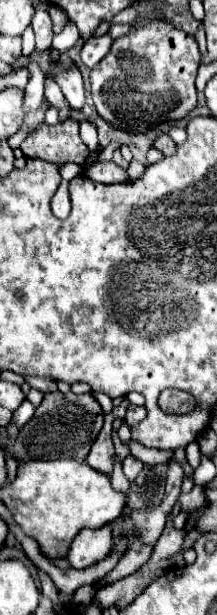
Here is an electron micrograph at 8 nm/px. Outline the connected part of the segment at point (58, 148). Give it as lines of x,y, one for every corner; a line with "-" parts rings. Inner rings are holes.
69,120
57,126
37,126
37,132
27,136
19,146
27,158
41,158
53,164
75,162
83,164
89,156
87,146
79,138
79,122

